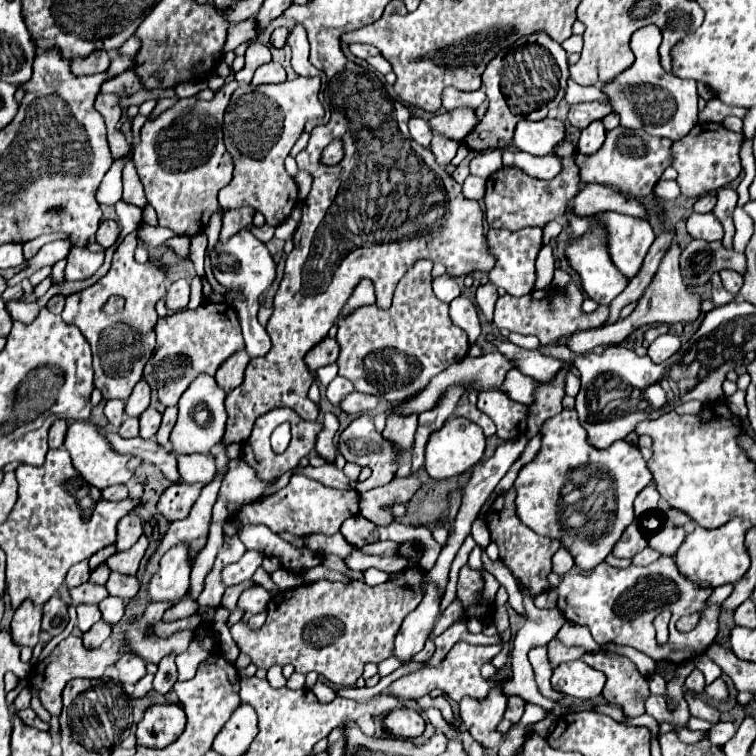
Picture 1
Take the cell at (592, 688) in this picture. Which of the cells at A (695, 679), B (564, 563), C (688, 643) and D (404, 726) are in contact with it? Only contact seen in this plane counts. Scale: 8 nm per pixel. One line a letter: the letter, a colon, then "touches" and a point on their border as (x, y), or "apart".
A: apart
B: apart
C: apart
D: apart

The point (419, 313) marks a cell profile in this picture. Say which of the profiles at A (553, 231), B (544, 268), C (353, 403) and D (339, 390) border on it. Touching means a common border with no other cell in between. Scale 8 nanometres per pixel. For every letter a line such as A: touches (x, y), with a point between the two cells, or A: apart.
A: apart
B: apart
C: touches (369, 394)
D: touches (348, 380)

